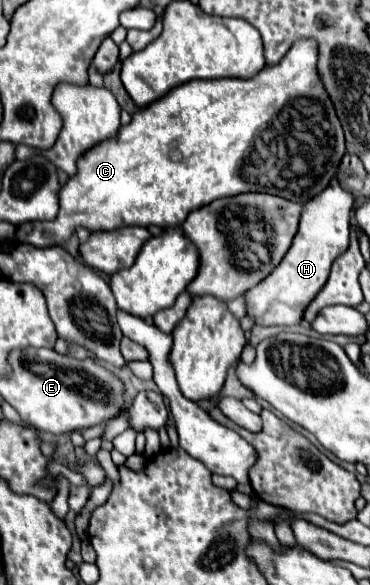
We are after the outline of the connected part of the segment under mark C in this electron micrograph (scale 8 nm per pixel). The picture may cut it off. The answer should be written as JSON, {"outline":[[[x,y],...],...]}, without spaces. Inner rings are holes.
{"outline":[[[306,38],[306,40],[296,40],[292,44],[292,48],[288,50],[288,54],[276,64],[276,66],[266,66],[262,68],[254,78],[250,80],[240,80],[240,78],[218,78],[218,80],[192,80],[188,84],[182,84],[180,88],[172,88],[172,92],[168,92],[168,96],[162,96],[160,100],[148,104],[148,108],[140,108],[134,116],[132,122],[128,126],[122,126],[118,132],[118,138],[100,142],[98,146],[94,146],[92,150],[88,150],[88,154],[84,154],[78,160],[78,174],[71,177],[59,192],[59,211],[56,218],[52,221],[28,222],[18,226],[18,234],[16,240],[18,242],[26,242],[38,248],[46,248],[46,246],[56,246],[64,240],[70,238],[70,234],[78,228],[78,226],[96,232],[96,230],[112,230],[112,228],[120,228],[120,226],[150,226],[156,224],[160,228],[168,228],[168,226],[180,226],[186,216],[196,210],[202,208],[206,204],[210,204],[212,200],[224,198],[224,196],[236,196],[242,192],[268,192],[268,194],[276,194],[276,196],[284,196],[288,200],[310,200],[314,198],[318,192],[322,192],[330,180],[334,178],[338,164],[342,160],[342,156],[346,154],[344,148],[344,130],[342,126],[338,128],[338,116],[334,110],[334,104],[328,96],[328,92],[324,90],[320,76],[318,76],[318,44],[314,38]]]}

